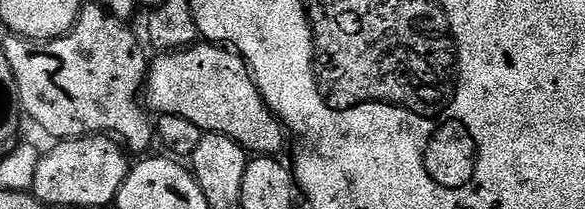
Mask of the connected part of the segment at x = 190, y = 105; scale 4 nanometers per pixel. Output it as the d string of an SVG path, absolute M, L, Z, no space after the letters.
M198 44L188 50L161 52L156 57L143 87L143 98L150 111L183 116L204 133L222 134L235 140L250 155L280 155L285 146L286 127L263 100L240 54L221 44Z

